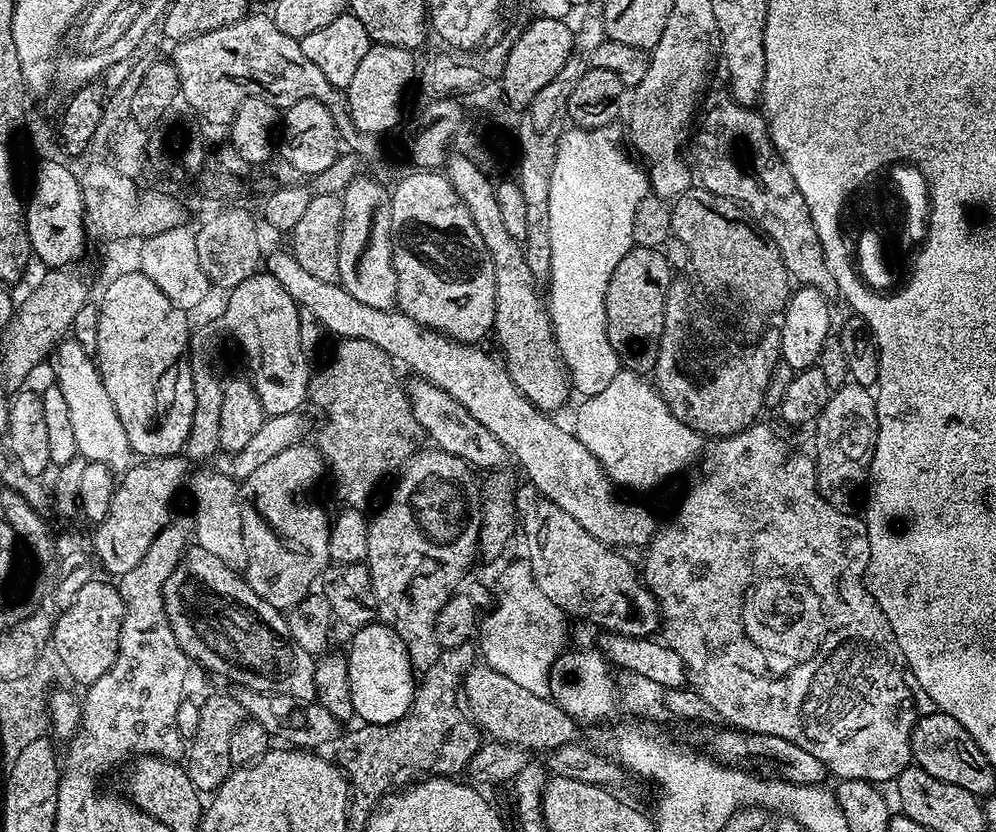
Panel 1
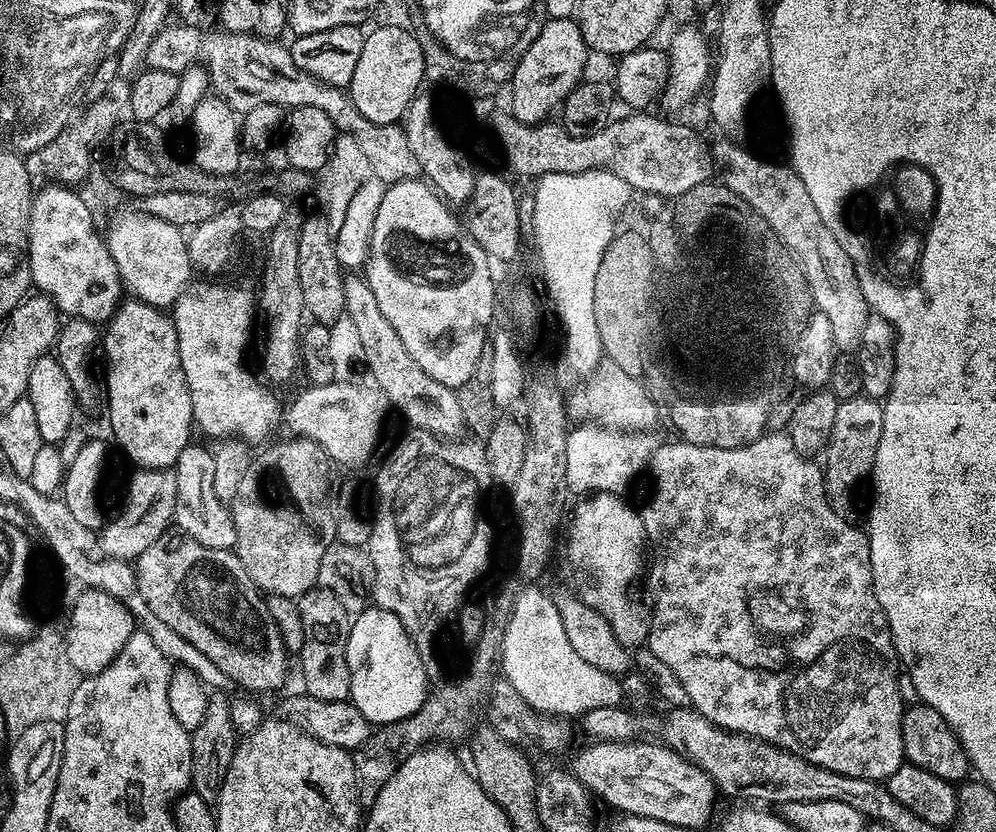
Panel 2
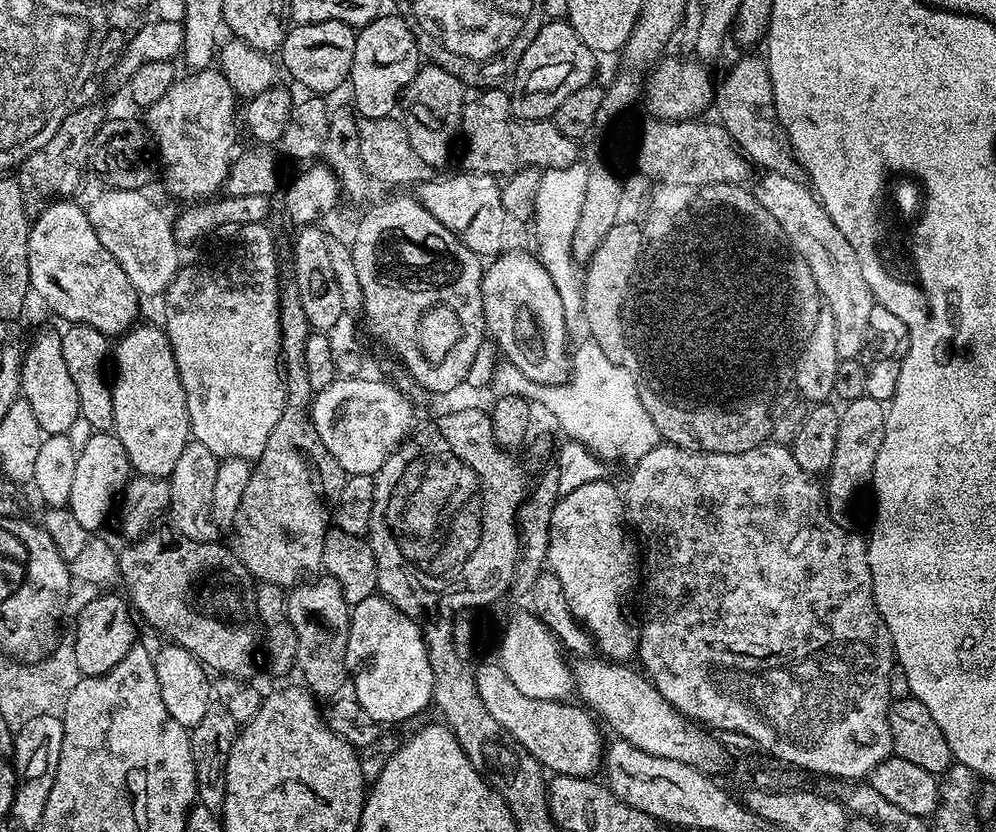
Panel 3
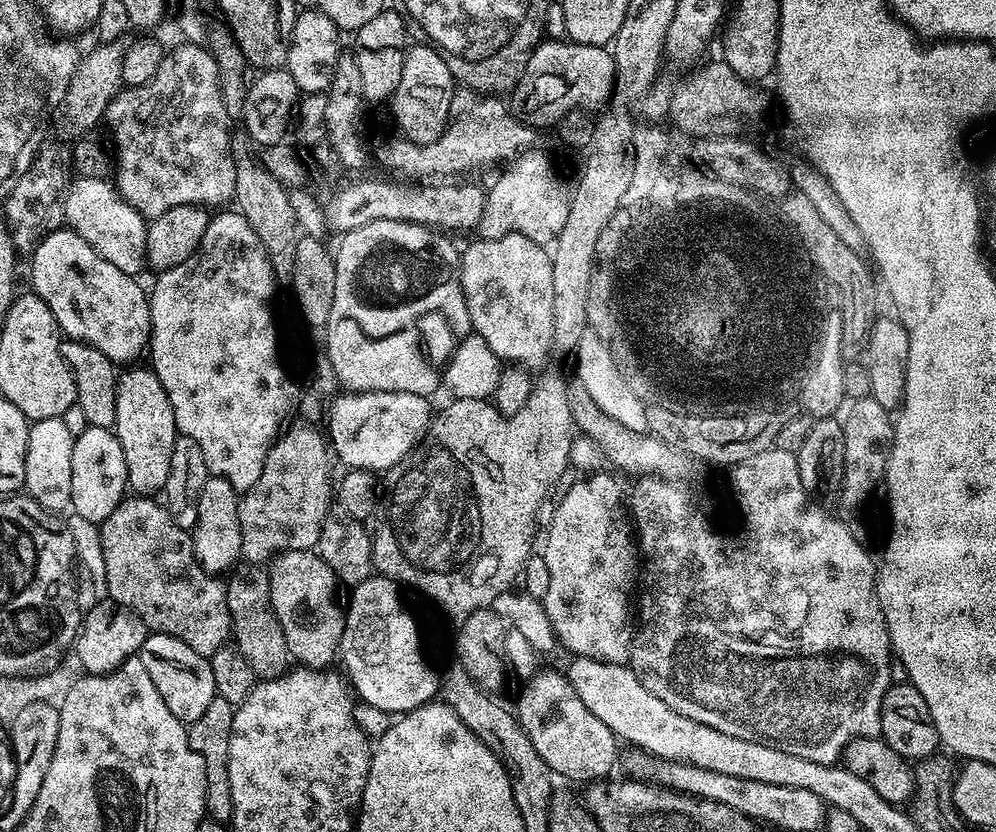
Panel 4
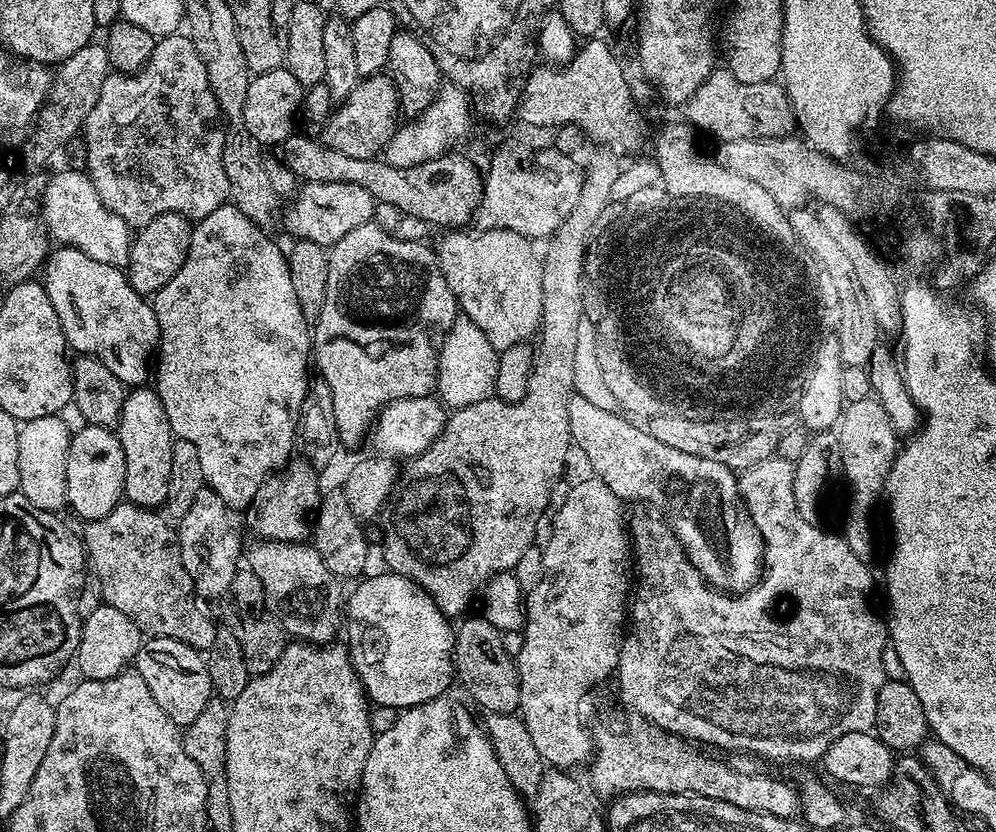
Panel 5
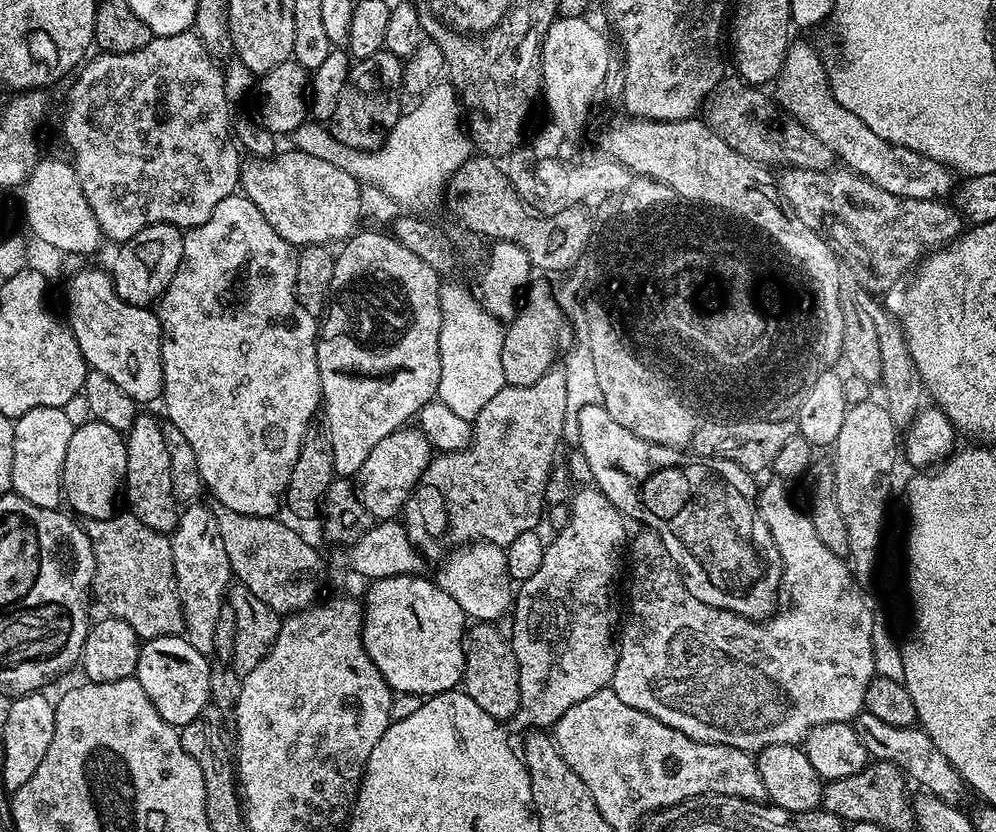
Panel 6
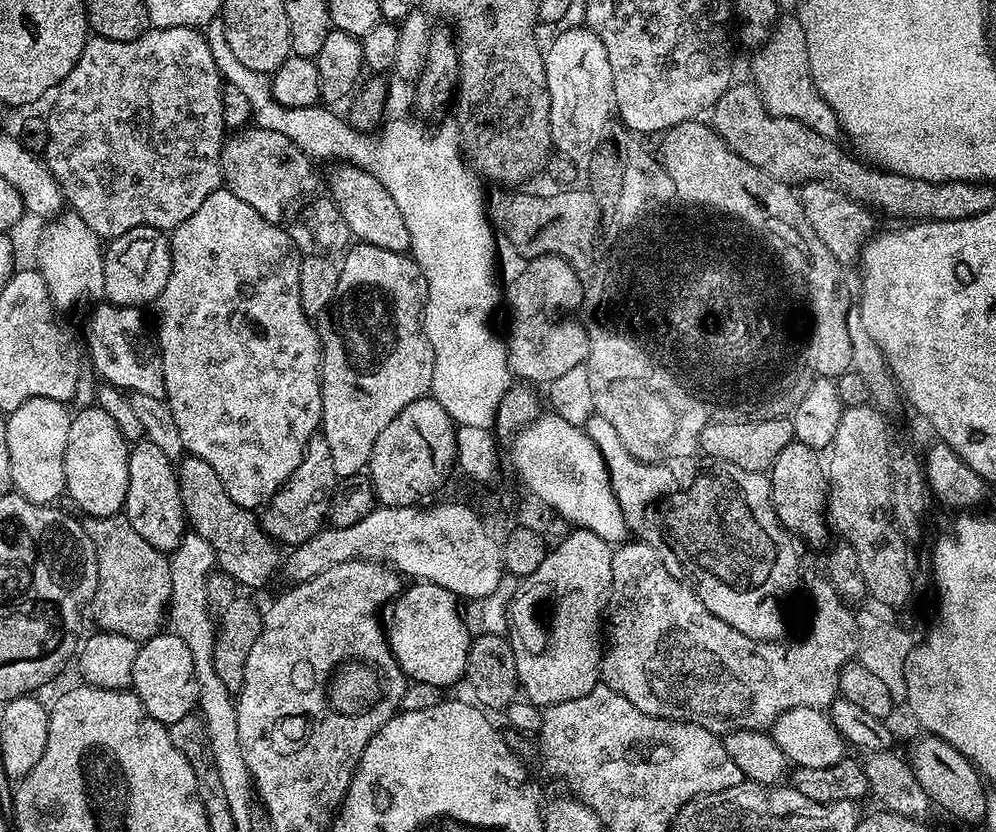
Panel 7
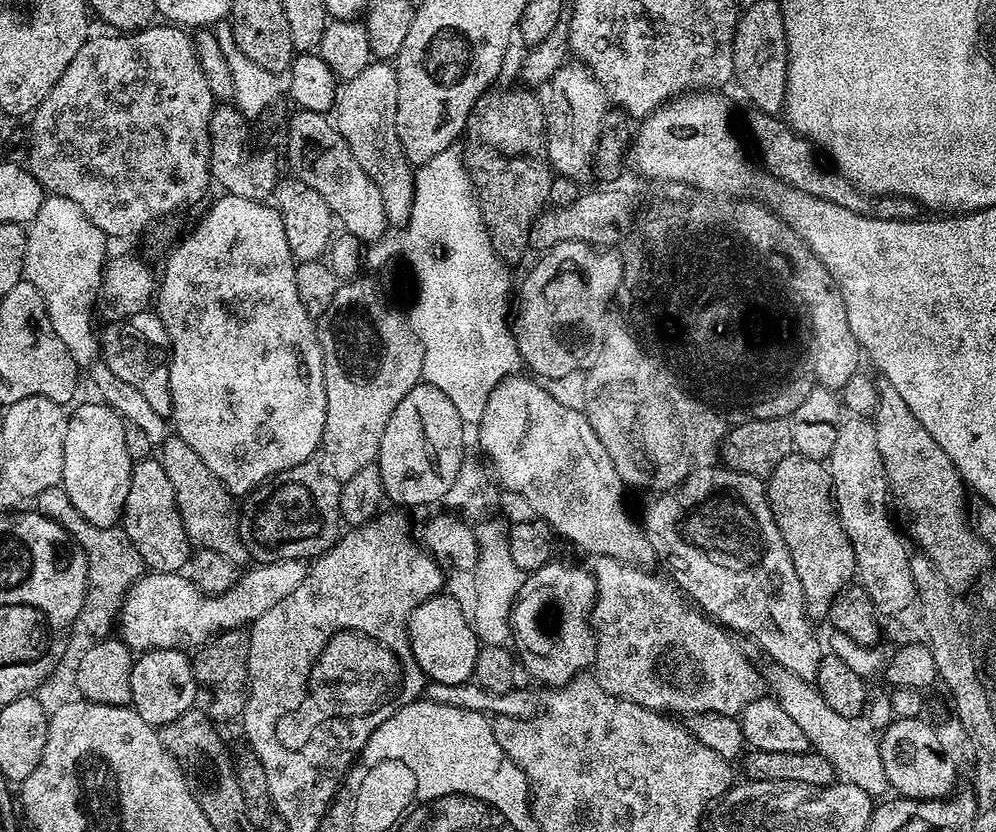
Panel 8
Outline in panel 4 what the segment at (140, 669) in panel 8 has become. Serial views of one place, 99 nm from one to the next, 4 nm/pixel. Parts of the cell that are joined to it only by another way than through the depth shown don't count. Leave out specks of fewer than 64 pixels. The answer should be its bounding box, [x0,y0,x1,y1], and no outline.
[138,632,217,726]

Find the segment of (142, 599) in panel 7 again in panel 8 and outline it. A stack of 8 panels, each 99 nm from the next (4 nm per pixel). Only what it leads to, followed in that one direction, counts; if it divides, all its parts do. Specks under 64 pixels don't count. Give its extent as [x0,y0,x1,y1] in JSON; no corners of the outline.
[34,484,146,638]

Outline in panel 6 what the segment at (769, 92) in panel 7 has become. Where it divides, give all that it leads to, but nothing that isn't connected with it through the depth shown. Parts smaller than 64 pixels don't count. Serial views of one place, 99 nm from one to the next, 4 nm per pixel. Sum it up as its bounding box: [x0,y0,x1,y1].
[774,43,953,200]

